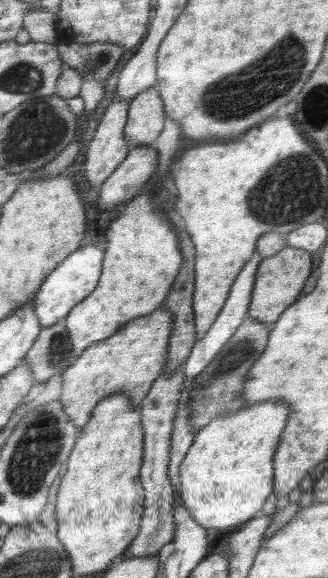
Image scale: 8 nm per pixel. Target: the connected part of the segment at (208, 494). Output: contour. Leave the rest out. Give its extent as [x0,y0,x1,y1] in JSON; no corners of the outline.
[179,402,289,537]

